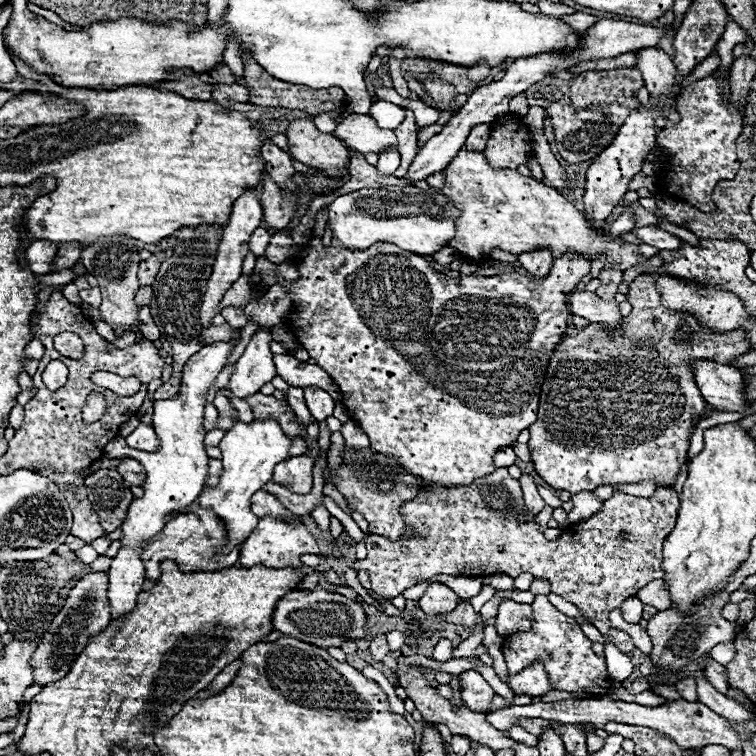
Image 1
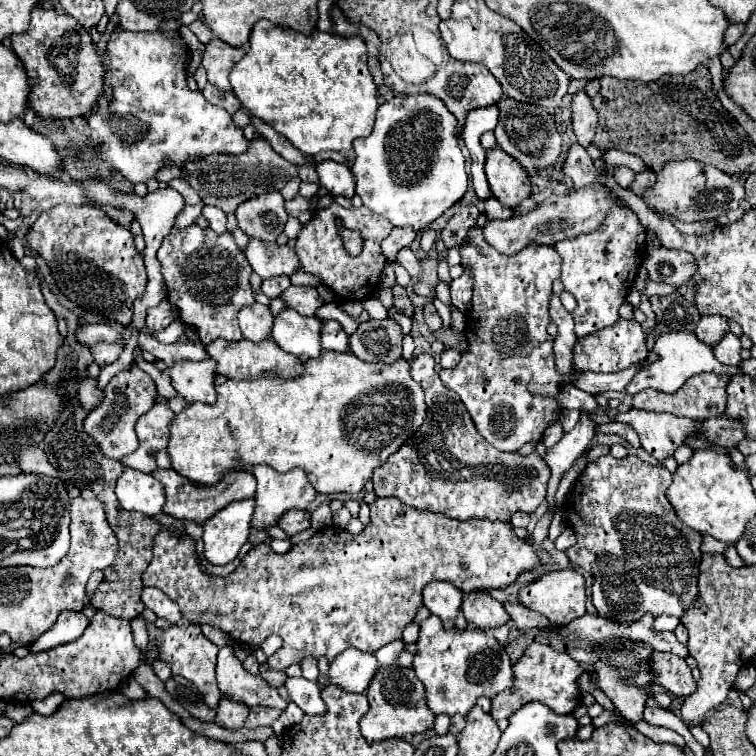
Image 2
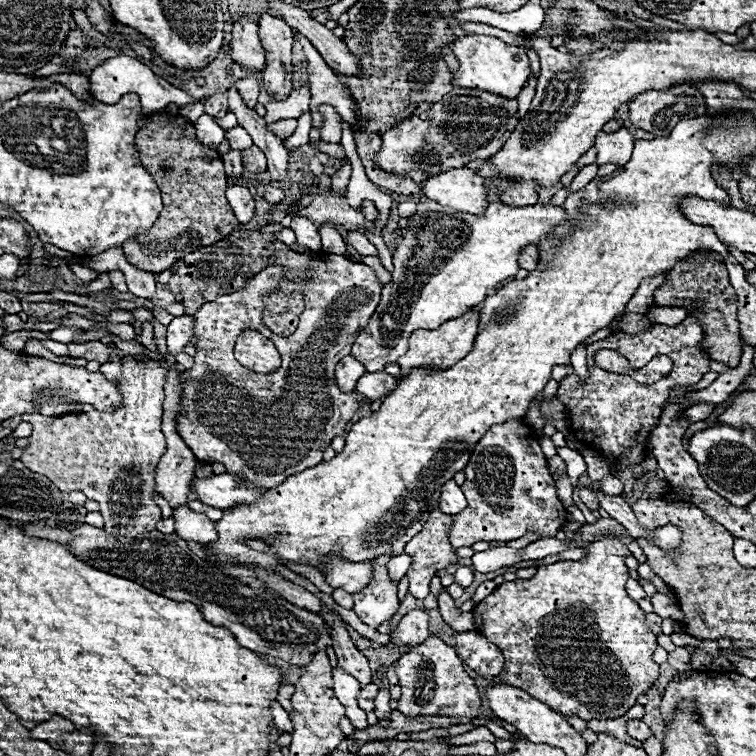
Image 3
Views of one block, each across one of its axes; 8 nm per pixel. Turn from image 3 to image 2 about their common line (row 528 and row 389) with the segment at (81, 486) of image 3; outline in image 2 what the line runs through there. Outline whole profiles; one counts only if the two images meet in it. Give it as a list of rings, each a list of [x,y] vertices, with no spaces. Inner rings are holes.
[[[132,366],[130,370],[124,370],[110,380],[110,384],[106,386],[106,400],[102,400],[102,404],[88,414],[88,418],[84,420],[84,432],[98,444],[104,456],[120,460],[122,456],[138,448],[134,426],[138,418],[146,414],[152,406],[154,406],[154,382],[138,366]]]

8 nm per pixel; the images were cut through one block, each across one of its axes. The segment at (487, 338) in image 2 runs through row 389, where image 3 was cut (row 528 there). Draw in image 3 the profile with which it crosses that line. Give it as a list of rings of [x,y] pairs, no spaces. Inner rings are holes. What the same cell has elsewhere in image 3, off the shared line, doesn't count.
[[[522,420],[494,424],[476,444],[464,474],[466,482],[462,484],[462,490],[468,506],[452,516],[452,528],[448,532],[448,540],[456,548],[472,546],[480,540],[506,542],[542,528],[544,536],[556,536],[568,520],[568,512],[556,496],[554,480],[548,472],[538,436]]]

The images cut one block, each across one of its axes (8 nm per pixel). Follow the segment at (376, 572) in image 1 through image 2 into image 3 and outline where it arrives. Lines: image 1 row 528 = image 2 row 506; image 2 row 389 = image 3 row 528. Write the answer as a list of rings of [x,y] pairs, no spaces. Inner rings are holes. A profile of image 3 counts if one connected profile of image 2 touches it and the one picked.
[[[432,510],[430,520],[424,524],[422,532],[418,532],[404,548],[404,552],[412,556],[412,566],[408,568],[408,592],[418,600],[426,598],[430,578],[438,570],[458,560],[452,544],[448,542],[450,522],[452,516],[446,516],[440,510]]]

